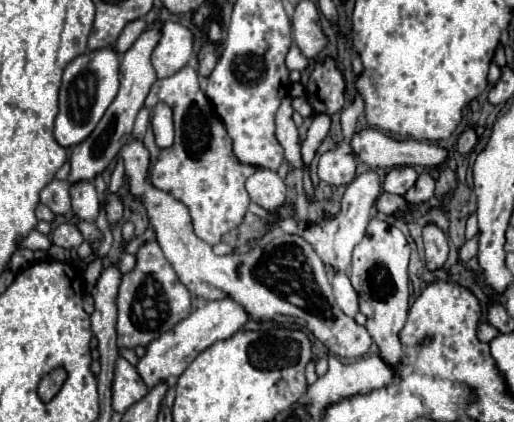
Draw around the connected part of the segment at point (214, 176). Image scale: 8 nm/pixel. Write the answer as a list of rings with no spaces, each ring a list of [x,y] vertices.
[[[184,66],[174,76],[154,82],[146,98],[146,108],[154,108],[158,102],[166,102],[174,110],[176,140],[170,150],[160,152],[160,160],[152,166],[150,180],[156,188],[170,192],[188,206],[196,236],[214,246],[226,232],[242,222],[250,204],[244,182],[256,168],[234,162],[230,138],[226,138],[226,130],[212,102],[200,90],[198,74],[192,66]]]

